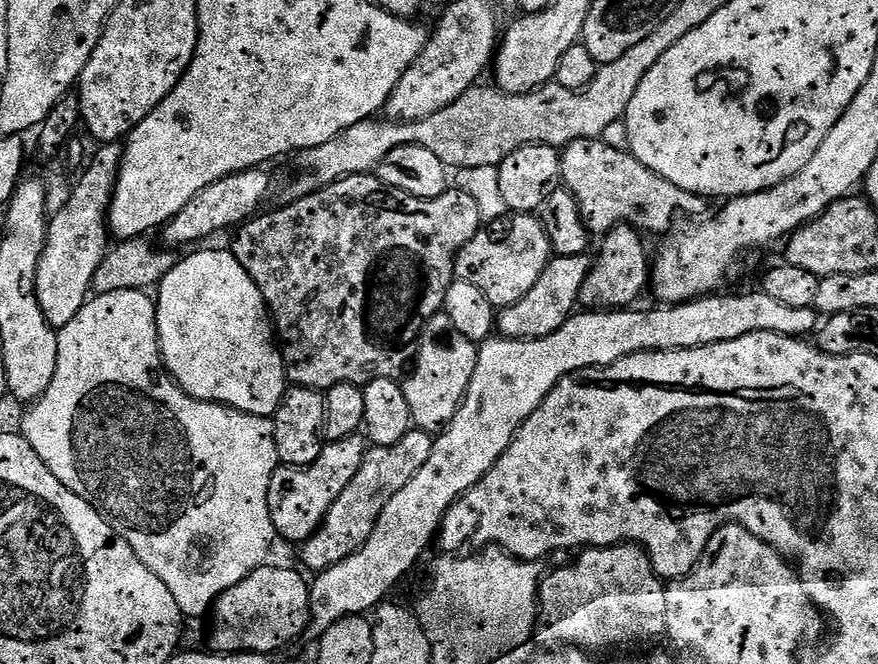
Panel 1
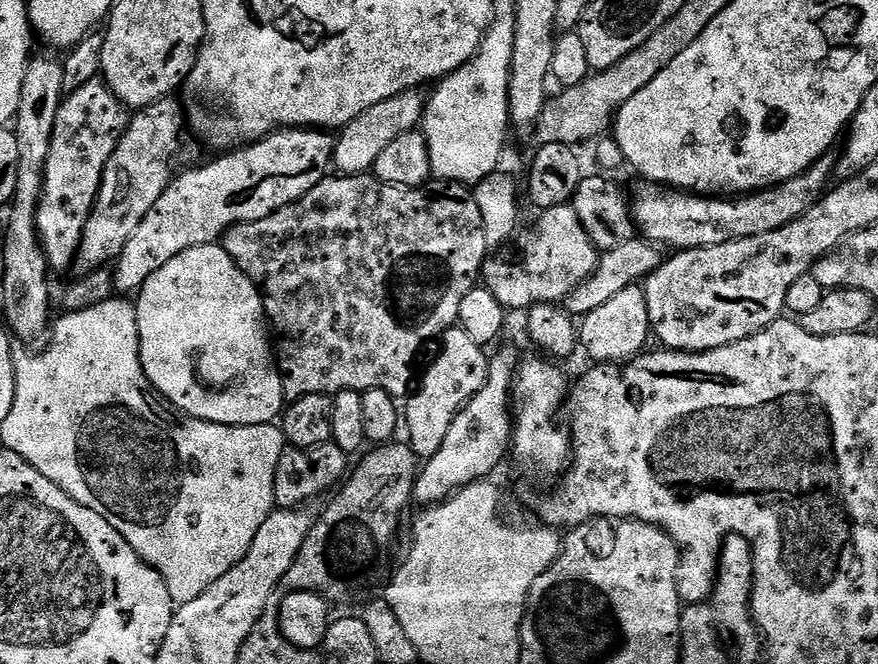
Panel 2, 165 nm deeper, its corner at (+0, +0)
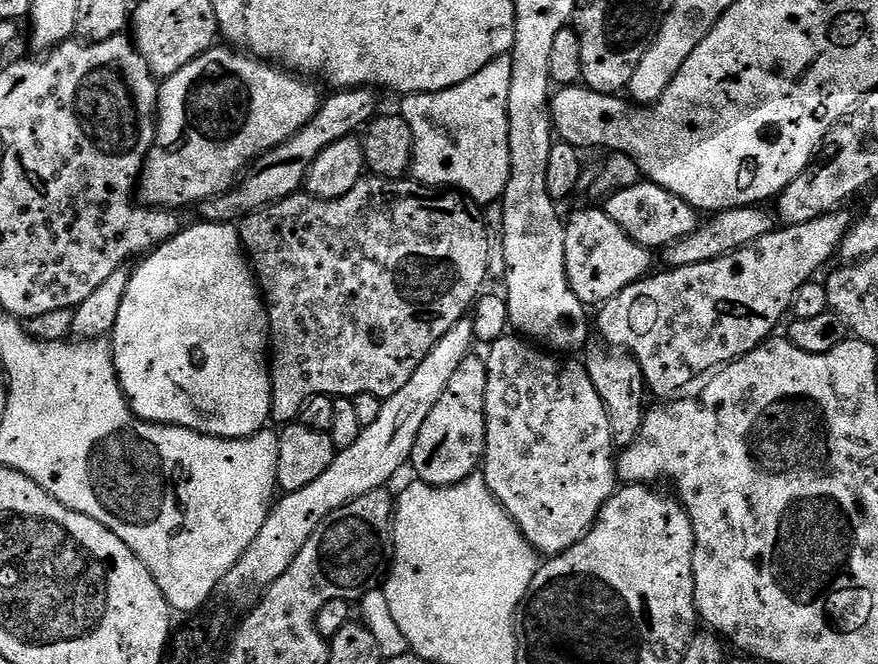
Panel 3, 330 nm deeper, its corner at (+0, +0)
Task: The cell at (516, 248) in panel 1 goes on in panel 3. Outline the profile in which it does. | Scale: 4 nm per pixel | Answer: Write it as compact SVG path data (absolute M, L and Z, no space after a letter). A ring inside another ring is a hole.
M603 207L578 209L572 217L567 217L564 233L568 281L574 294L578 294L578 298L586 306L605 304L653 271L653 253L631 240L618 226L618 222L605 214Z

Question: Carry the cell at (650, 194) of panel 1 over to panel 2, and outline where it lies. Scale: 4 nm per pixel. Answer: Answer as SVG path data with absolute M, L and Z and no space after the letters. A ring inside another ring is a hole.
M825 154L799 176L751 194L737 195L735 199L705 198L700 194L644 182L636 192L636 200L634 196L634 223L643 239L661 246L669 244L672 250L722 246L726 242L770 234L770 230L778 230L802 218L820 201L821 196L829 191L828 179L835 164L832 154Z

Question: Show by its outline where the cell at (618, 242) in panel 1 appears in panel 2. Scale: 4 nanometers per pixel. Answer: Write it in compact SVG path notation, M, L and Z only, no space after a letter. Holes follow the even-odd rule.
M628 288L614 294L608 302L597 310L585 313L578 324L577 341L579 347L598 364L624 364L641 355L650 340L649 311L643 289Z

